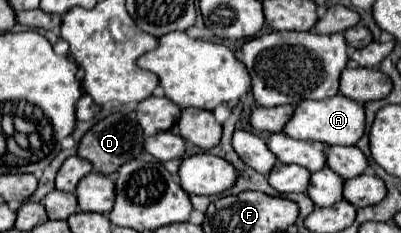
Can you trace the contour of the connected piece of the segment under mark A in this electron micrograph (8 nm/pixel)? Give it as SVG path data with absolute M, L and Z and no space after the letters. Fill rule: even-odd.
M336 94L326 100L302 100L294 108L294 114L290 122L286 122L282 132L288 134L290 138L298 138L298 140L312 138L328 146L334 144L354 146L364 134L364 106L358 102L350 102L350 98L342 98L342 94ZM308 134L320 134L320 136L308 136Z

